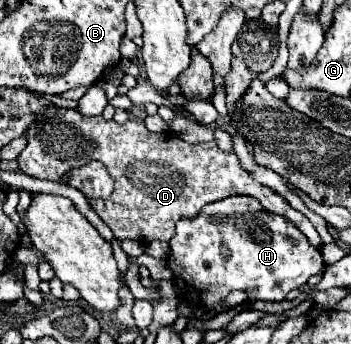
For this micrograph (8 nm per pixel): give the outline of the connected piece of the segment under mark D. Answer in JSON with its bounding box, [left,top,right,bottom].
[17,105,323,251]

